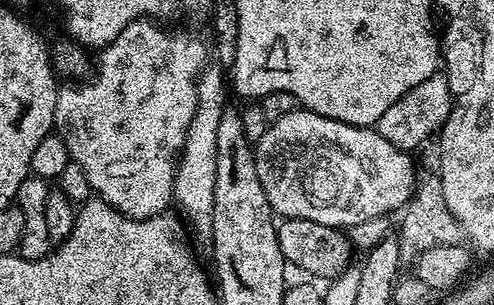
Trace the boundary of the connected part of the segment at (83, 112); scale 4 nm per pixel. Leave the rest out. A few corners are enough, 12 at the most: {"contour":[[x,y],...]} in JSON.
{"contour":[[144,19],[57,92],[56,134],[131,219],[174,198],[205,47]]}

